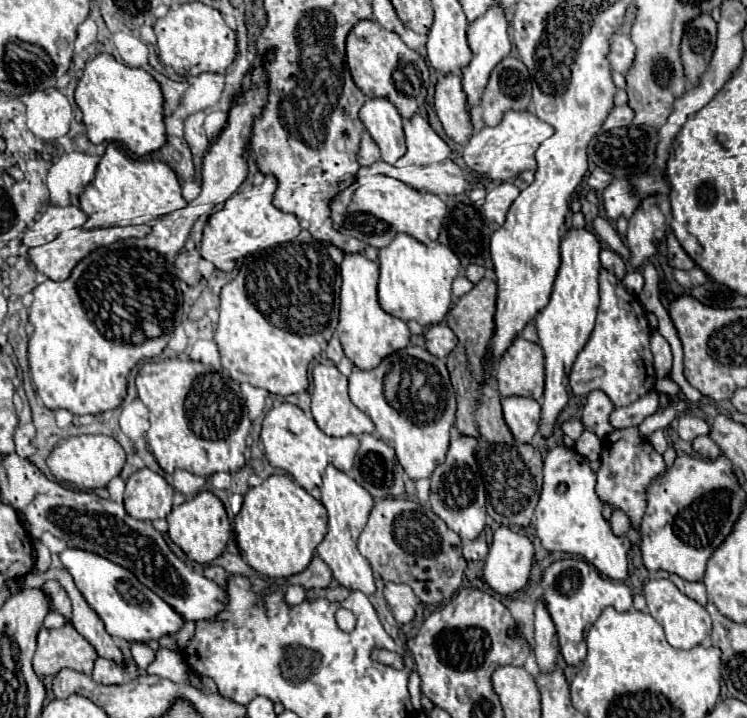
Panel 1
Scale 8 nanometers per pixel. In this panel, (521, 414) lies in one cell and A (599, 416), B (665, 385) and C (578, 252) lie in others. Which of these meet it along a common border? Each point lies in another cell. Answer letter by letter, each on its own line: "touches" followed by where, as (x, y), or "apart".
A: apart
B: apart
C: touches (540, 417)

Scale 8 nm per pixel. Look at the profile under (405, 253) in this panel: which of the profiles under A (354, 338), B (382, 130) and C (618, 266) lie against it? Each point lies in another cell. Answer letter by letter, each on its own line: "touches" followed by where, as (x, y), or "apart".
A: touches (378, 298)
B: apart
C: apart

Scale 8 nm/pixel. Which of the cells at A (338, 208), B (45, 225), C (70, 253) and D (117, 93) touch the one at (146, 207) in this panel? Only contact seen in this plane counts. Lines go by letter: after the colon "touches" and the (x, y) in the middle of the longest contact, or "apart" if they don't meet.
A: apart
B: touches (85, 215)
C: touches (115, 226)
D: touches (134, 155)

